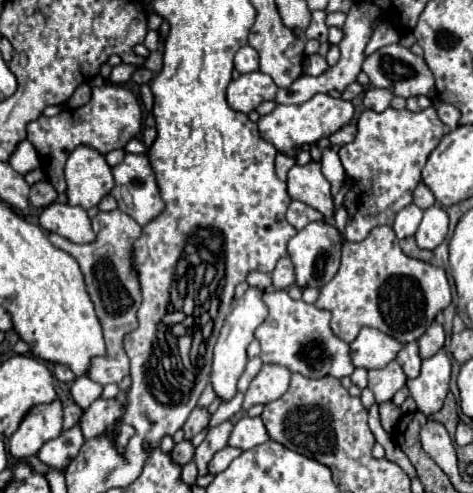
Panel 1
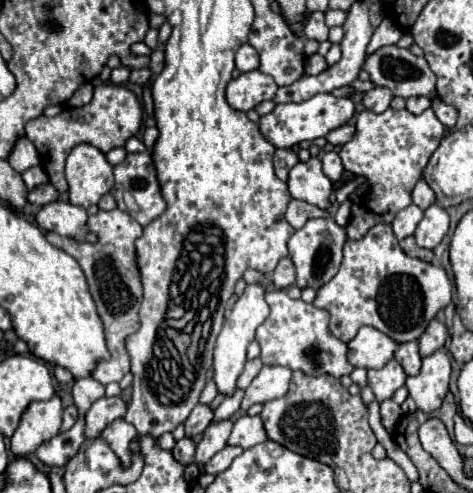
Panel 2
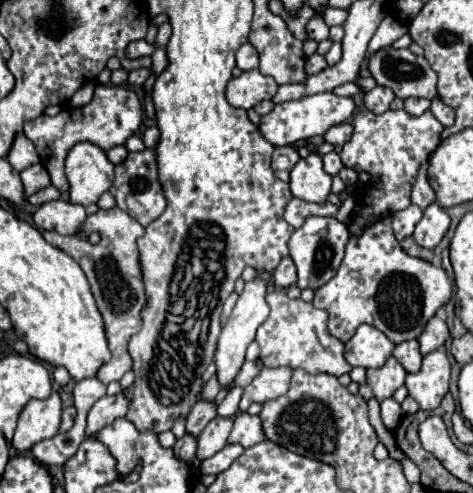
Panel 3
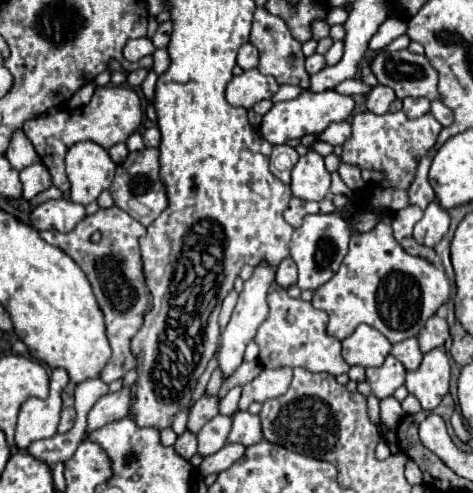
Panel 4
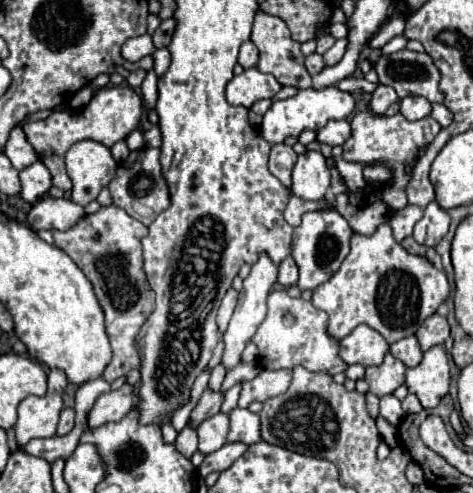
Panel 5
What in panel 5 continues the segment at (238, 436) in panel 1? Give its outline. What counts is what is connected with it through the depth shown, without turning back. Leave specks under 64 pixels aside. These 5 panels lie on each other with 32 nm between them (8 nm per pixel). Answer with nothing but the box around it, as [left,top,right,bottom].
[228,408,260,446]

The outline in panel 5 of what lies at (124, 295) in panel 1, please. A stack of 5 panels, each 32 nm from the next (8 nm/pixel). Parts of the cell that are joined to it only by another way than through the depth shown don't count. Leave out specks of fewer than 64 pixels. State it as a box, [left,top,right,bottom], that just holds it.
[36,204,154,382]

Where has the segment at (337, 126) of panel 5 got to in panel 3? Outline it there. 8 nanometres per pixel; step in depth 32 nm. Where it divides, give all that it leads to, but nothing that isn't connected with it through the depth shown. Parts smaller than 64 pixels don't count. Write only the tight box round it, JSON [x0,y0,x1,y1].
[324,122,352,146]

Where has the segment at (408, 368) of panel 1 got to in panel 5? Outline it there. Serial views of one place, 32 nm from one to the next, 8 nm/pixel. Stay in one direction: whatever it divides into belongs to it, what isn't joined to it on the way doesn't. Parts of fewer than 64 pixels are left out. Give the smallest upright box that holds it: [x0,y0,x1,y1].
[390,336,422,366]

